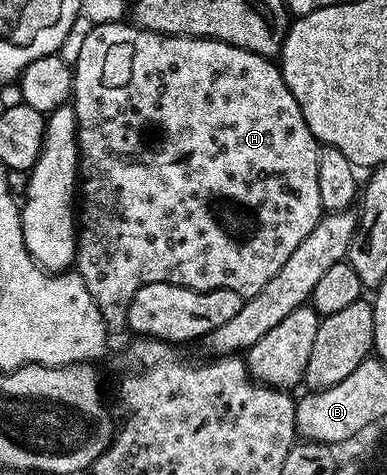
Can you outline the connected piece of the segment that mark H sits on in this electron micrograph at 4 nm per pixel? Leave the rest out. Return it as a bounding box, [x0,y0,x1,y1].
[72,22,324,333]

